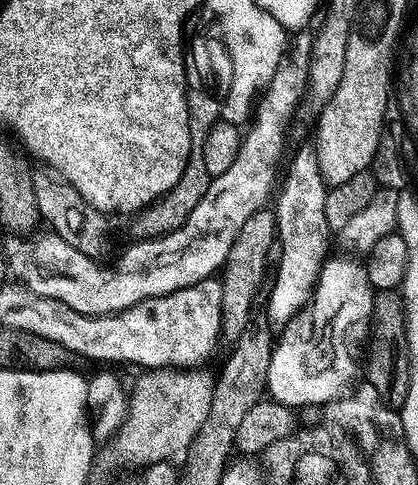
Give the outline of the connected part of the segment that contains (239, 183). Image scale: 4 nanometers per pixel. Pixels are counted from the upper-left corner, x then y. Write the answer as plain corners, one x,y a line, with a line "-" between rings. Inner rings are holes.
291,57
279,62
277,73
273,73
269,85
261,92
253,118
246,128
248,131
242,132
233,165
229,165
225,173
212,178
205,197
197,201
197,209
189,213
185,225
166,235
144,238
144,243
130,244
126,248
127,263
123,263
123,271
127,271
127,279
123,279
123,283
127,283
127,299
123,299
123,303
133,306
145,298
185,289
214,276
222,268
229,257
229,249
233,249
233,241
237,241
237,233
241,233
241,225
245,225
253,213
264,210
276,190
277,176
284,162
283,150
287,147
287,130
299,102
309,91
307,66
306,62
298,63

